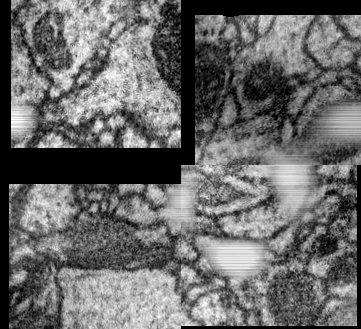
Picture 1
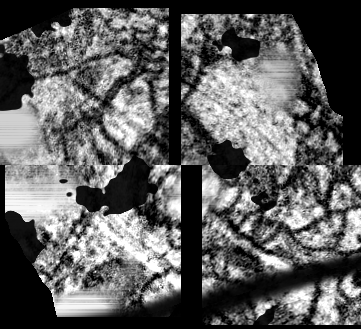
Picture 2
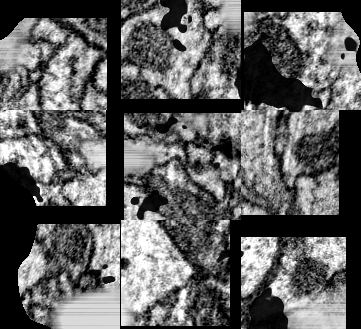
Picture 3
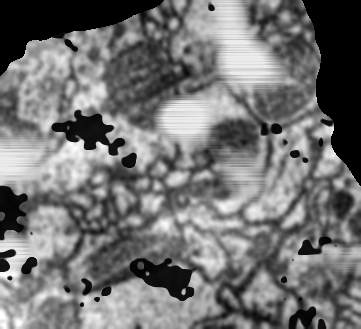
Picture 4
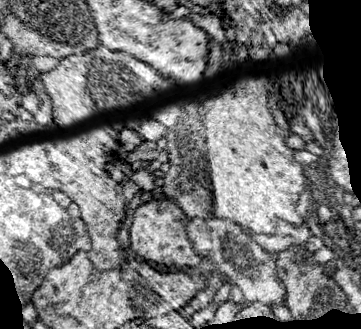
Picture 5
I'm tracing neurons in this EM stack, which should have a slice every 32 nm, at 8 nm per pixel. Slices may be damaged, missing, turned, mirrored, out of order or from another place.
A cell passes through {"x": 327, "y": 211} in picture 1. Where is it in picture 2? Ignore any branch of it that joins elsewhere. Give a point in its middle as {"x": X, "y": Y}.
{"x": 327, "y": 316}

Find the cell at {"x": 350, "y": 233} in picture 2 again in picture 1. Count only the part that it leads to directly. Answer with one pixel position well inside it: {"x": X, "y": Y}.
{"x": 225, "y": 321}

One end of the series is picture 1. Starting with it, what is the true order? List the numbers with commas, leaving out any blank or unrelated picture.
1, 3, 4, 5, 2

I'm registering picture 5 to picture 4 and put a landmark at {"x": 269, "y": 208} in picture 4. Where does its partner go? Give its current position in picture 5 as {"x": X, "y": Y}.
{"x": 194, "y": 56}

